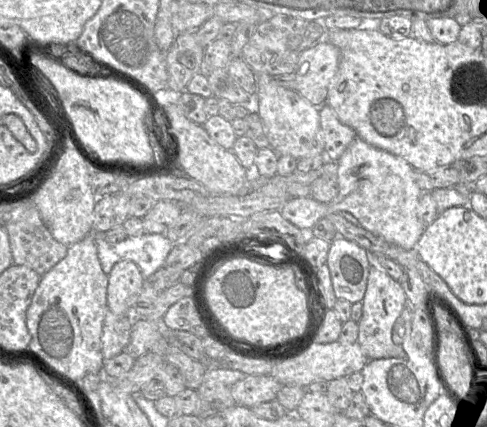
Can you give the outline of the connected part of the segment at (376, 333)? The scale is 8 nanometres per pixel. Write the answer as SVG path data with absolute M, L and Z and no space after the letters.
M371 267L367 288L361 303L363 313L358 321L357 343L368 359L403 357L402 346L394 343L392 337L395 323L401 316L406 304L406 295L401 284L381 270Z

